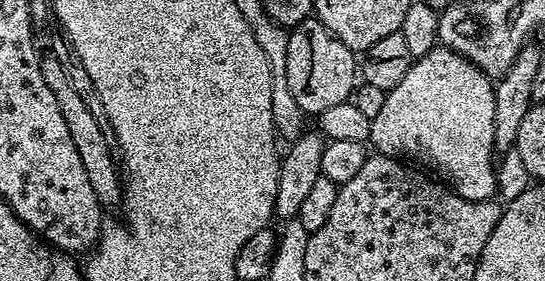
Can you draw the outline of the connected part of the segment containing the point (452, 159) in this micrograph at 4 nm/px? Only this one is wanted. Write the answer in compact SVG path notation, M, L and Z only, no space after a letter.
M441 45L435 47L435 51L430 51L427 55L422 55L419 59L417 56L411 62L408 73L404 73L404 81L386 92L384 109L380 109L380 113L376 113L376 117L370 121L369 142L372 147L374 143L373 150L380 155L405 157L419 164L435 163L447 175L445 178L457 195L473 203L485 203L493 200L498 190L498 182L494 176L494 83L491 76L485 75L463 55Z

